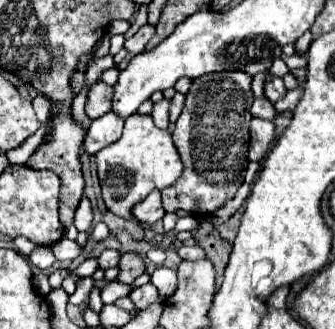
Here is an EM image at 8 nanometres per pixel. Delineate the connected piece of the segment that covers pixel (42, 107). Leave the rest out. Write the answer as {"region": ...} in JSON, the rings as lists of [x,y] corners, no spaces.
{"region":[[[36,95],[34,101],[32,101],[32,105],[34,105],[34,111],[36,111],[38,121],[40,121],[40,123],[46,123],[48,113],[50,113],[50,101],[48,101],[44,95]]]}

